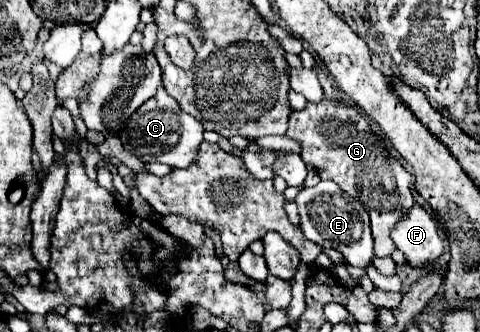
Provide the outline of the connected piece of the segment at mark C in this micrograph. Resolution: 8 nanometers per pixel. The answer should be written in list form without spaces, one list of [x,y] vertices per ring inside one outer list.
[[[159,86],[157,94],[149,98],[143,106],[139,106],[137,112],[127,120],[119,138],[123,142],[123,148],[139,158],[161,162],[173,168],[189,168],[197,160],[197,150],[203,142],[203,132],[203,124],[193,116],[185,114],[179,108],[177,100],[171,98],[163,86]]]

